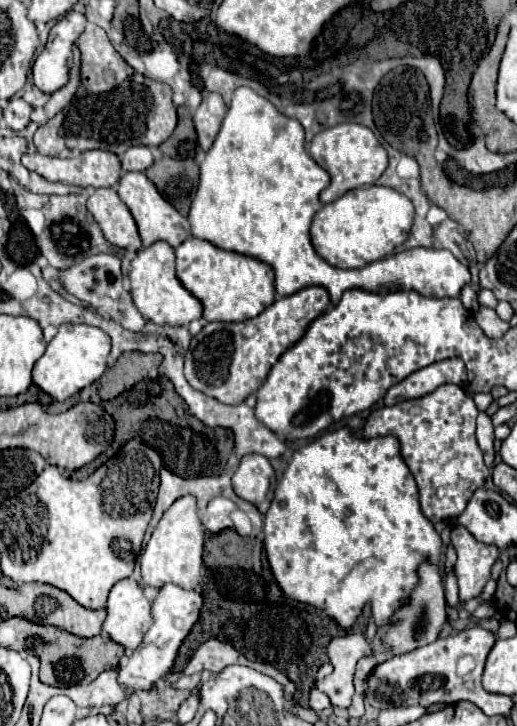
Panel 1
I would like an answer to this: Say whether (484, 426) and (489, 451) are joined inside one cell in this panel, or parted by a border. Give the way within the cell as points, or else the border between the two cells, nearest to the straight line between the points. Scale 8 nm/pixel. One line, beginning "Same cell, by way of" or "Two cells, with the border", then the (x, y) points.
Same cell, by way of (484, 439)

